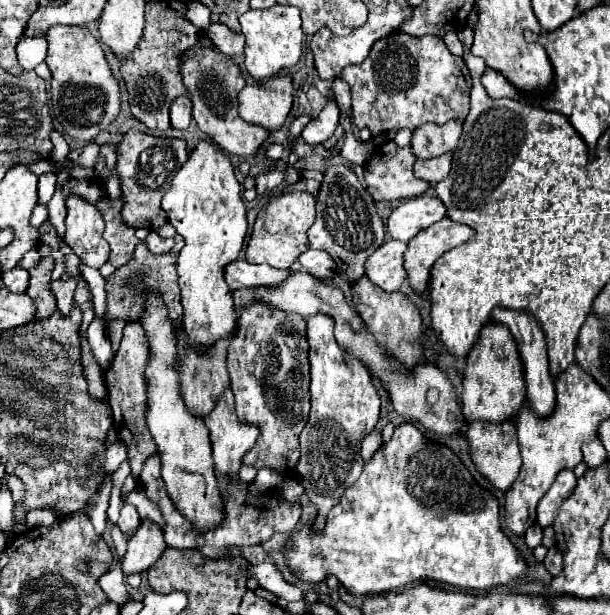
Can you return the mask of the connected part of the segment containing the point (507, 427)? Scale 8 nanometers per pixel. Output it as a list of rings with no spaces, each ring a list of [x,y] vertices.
[[[470,422],[466,438],[470,442],[470,452],[476,468],[500,490],[508,490],[512,482],[516,480],[522,464],[522,456],[518,452],[518,440],[516,440],[516,426],[512,422]]]

